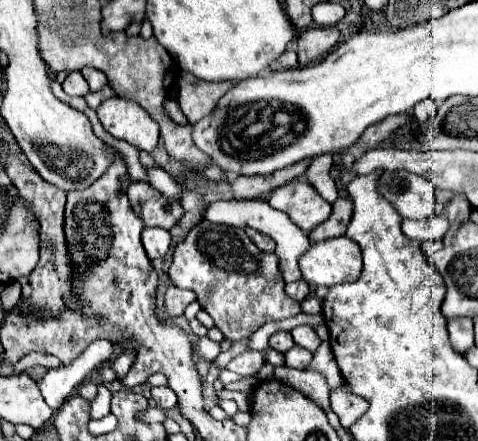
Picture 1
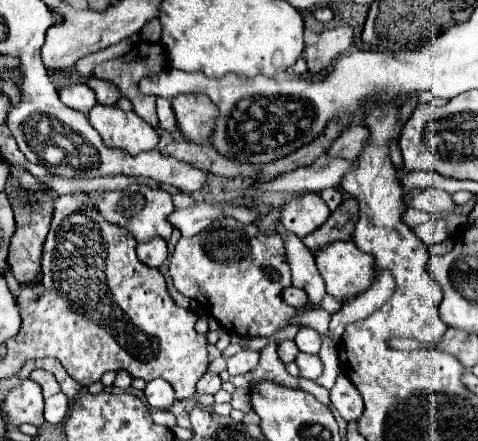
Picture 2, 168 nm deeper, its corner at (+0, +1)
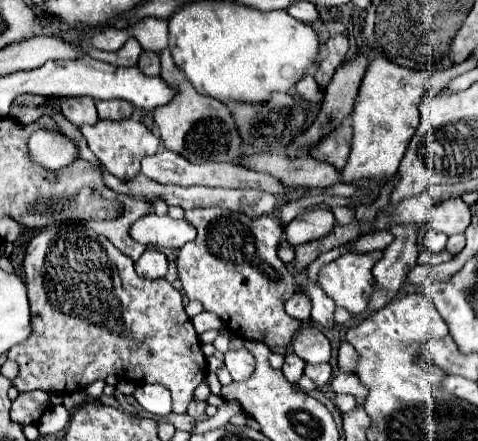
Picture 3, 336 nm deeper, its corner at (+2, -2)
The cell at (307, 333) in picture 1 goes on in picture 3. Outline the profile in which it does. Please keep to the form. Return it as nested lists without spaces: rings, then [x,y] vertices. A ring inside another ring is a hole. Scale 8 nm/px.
[[[304,326],[298,330],[292,342],[292,350],[296,356],[300,356],[308,364],[320,364],[328,362],[332,356],[332,348],[324,332],[316,326]]]

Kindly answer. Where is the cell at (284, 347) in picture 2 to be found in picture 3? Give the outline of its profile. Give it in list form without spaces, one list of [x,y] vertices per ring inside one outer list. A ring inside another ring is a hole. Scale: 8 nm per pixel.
[[[290,352],[290,354],[286,354],[286,362],[284,362],[282,372],[284,372],[284,376],[286,376],[288,382],[296,384],[302,378],[302,374],[304,374],[304,366],[306,364],[294,352]]]

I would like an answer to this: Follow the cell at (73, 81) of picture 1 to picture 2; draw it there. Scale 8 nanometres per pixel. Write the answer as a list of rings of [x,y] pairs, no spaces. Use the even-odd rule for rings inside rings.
[[[84,83],[66,85],[64,89],[60,89],[60,99],[62,99],[64,105],[78,109],[82,113],[88,113],[96,105],[96,95]]]

